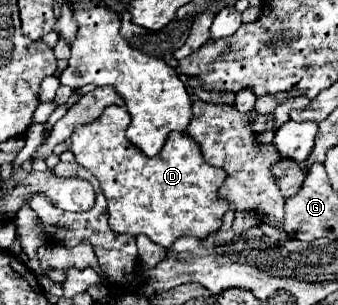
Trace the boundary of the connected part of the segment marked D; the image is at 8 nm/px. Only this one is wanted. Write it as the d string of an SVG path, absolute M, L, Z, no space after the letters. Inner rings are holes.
M108 106L102 116L90 124L78 124L74 128L72 138L72 154L80 166L90 170L98 182L100 188L108 200L108 224L116 234L146 234L152 242L160 244L162 248L170 248L174 240L182 236L194 236L198 240L204 240L210 236L210 232L216 232L222 226L222 216L228 210L226 202L220 200L218 190L222 182L226 180L226 172L218 170L216 166L210 166L204 162L198 144L192 142L192 138L186 132L174 132L168 136L162 152L156 158L148 158L138 150L128 138L124 136L126 128L130 124L130 114L124 106Z

